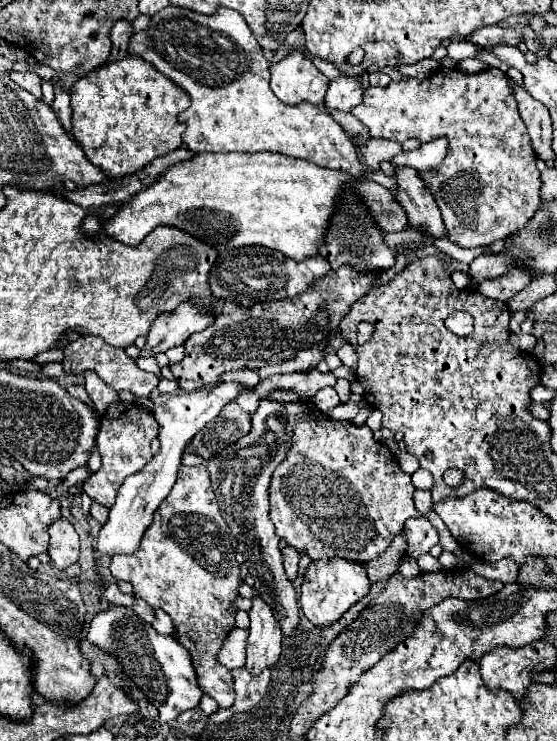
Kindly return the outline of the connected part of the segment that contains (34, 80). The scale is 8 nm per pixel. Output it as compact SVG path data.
M11 71L9 75L19 87L33 93L37 99L41 99L41 79L39 79L39 75L35 75L35 73L17 73L17 71Z

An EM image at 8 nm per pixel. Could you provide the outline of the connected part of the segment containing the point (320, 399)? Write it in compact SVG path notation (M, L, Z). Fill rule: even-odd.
M323 387L321 391L317 391L315 397L311 397L311 401L313 401L323 413L327 413L327 411L331 411L333 407L339 405L339 395L335 393L333 387Z

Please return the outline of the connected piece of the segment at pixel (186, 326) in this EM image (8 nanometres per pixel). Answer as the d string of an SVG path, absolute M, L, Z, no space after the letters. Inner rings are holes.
M185 301L173 313L159 315L159 319L153 321L147 343L139 355L155 357L157 353L165 353L171 347L183 345L193 333L203 331L211 321L213 313L209 309L201 309L199 305Z

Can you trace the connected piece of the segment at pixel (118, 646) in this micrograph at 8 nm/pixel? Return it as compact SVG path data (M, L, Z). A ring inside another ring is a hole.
M109 607L95 615L87 639L103 649L107 649L123 671L135 677L135 685L149 697L159 709L159 721L167 723L187 709L195 709L203 697L203 691L193 679L193 663L189 663L189 653L173 637L159 635L149 623L139 619L129 607Z

